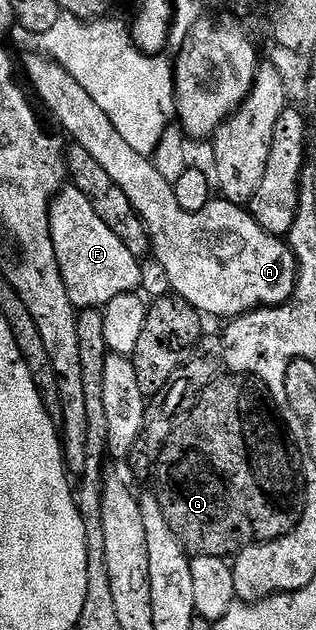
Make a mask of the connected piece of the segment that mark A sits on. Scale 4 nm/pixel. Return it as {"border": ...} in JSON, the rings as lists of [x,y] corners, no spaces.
{"border":[[[27,55],[21,59],[21,71],[30,90],[37,97],[39,94],[44,105],[55,114],[56,121],[75,138],[77,146],[88,151],[105,168],[105,173],[109,173],[109,177],[113,177],[113,181],[121,185],[121,193],[129,197],[133,209],[137,209],[147,227],[153,258],[165,267],[174,294],[193,305],[204,316],[220,315],[223,321],[258,311],[261,307],[279,307],[291,300],[297,278],[295,254],[280,236],[270,235],[265,229],[261,229],[254,214],[246,206],[215,197],[205,205],[205,209],[195,215],[181,209],[181,205],[177,205],[177,193],[173,184],[165,181],[161,173],[157,173],[154,162],[148,156],[137,153],[137,149],[132,149],[122,139],[113,121],[109,121],[109,116],[97,106],[97,101],[93,101],[93,97],[89,97],[89,93],[85,93],[81,85],[77,85],[77,80],[68,73],[60,60],[58,63],[47,55]]]}

